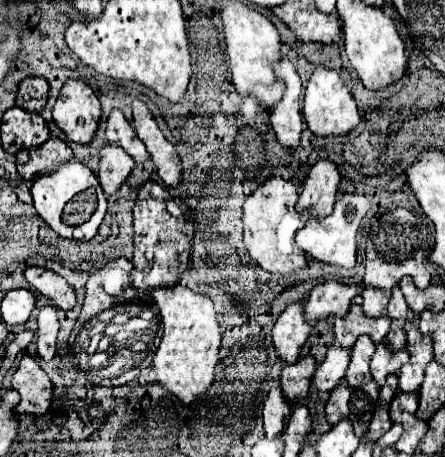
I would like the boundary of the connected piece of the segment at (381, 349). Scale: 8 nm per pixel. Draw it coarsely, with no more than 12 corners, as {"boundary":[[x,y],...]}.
{"boundary":[[382,342],[372,356],[370,374],[384,378],[408,362],[408,350],[390,350]]}

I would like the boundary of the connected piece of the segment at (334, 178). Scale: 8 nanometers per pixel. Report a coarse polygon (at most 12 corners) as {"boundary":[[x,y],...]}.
{"boundary":[[318,160],[302,184],[296,210],[328,216],[340,170]]}

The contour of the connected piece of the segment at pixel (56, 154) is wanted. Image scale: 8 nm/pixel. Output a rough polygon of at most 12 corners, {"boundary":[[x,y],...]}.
{"boundary":[[60,138],[28,150],[20,176],[32,180],[36,172],[50,172],[74,158]]}

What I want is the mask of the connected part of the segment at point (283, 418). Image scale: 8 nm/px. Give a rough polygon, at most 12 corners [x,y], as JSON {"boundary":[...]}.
{"boundary":[[272,388],[264,400],[266,438],[276,438],[290,416],[282,388]]}

